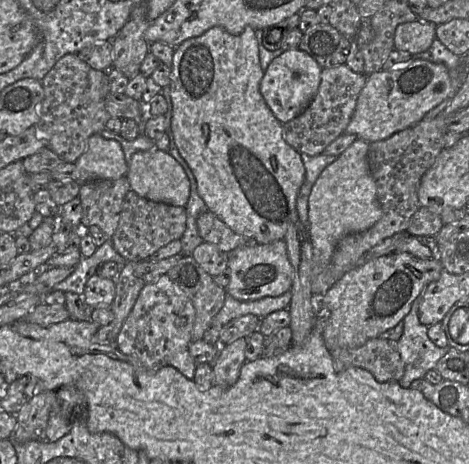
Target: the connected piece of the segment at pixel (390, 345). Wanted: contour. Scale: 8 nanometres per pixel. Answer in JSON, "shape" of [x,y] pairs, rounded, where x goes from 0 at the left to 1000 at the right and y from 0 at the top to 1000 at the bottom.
{"shape":[[[793,728],[763,750],[729,750],[704,763],[716,802],[763,791],[787,800],[810,825],[851,823],[864,804],[864,782],[840,733]]]}

